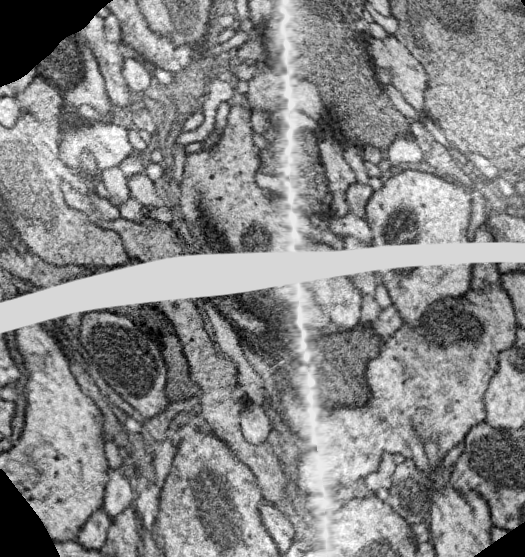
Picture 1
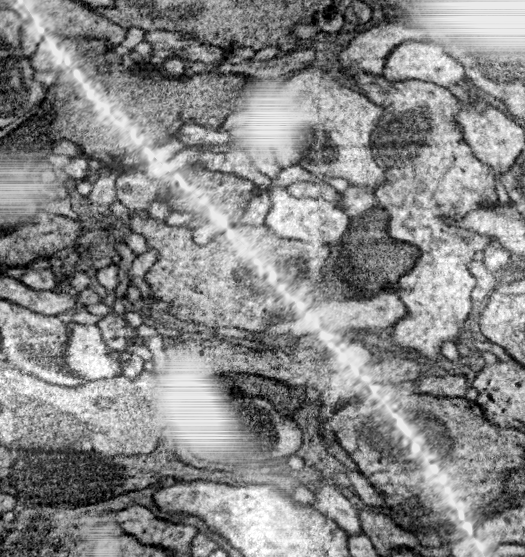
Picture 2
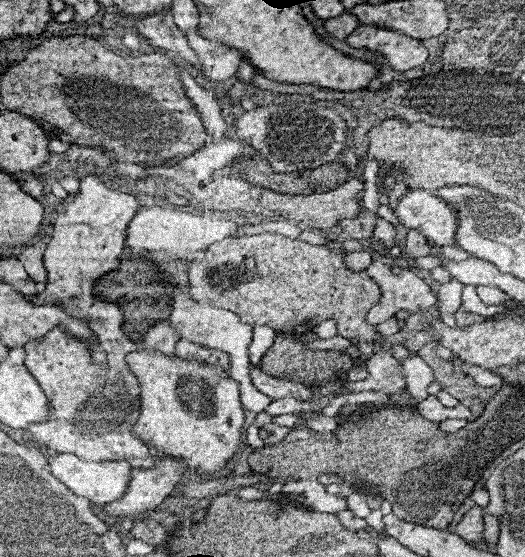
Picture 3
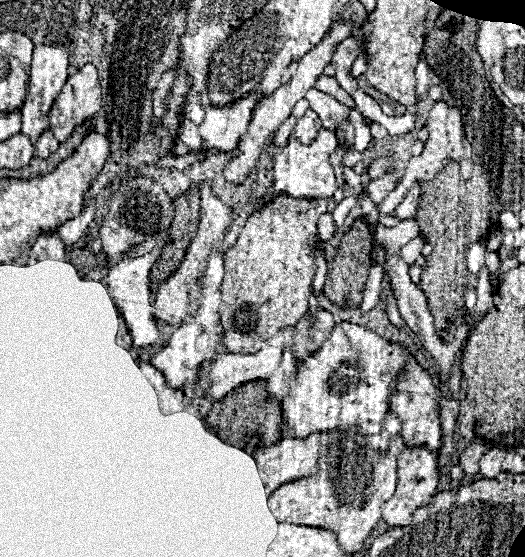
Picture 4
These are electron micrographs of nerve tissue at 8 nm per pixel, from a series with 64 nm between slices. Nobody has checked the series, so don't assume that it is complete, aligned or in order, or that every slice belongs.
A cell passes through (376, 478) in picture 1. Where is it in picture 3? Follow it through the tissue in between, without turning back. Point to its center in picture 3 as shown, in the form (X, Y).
(30, 254)

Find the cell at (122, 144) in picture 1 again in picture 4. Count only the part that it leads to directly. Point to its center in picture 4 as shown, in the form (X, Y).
(221, 128)

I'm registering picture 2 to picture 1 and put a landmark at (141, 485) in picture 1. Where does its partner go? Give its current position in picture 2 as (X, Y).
(352, 492)

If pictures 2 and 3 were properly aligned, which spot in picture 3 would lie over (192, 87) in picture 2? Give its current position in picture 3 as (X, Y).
(318, 467)

